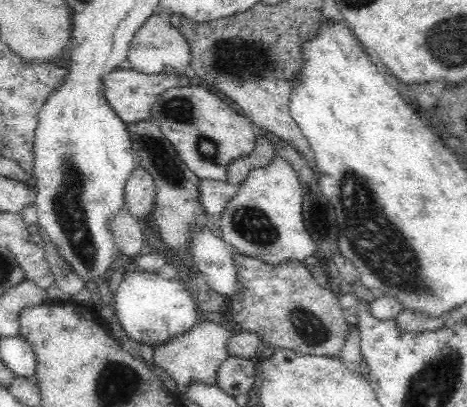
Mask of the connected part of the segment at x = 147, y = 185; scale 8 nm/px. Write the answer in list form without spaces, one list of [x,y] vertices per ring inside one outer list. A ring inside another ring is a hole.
[[[135,163],[130,179],[124,185],[124,205],[127,212],[137,220],[151,216],[156,196],[156,186],[152,176]]]

